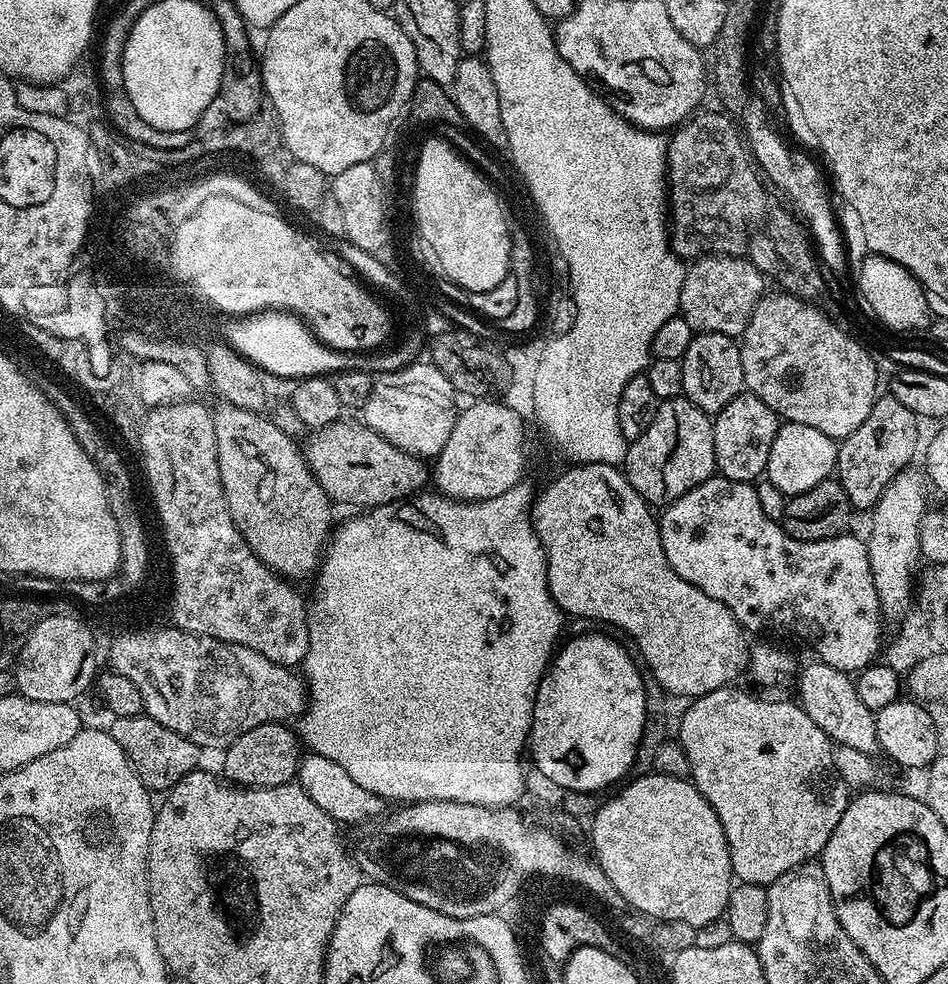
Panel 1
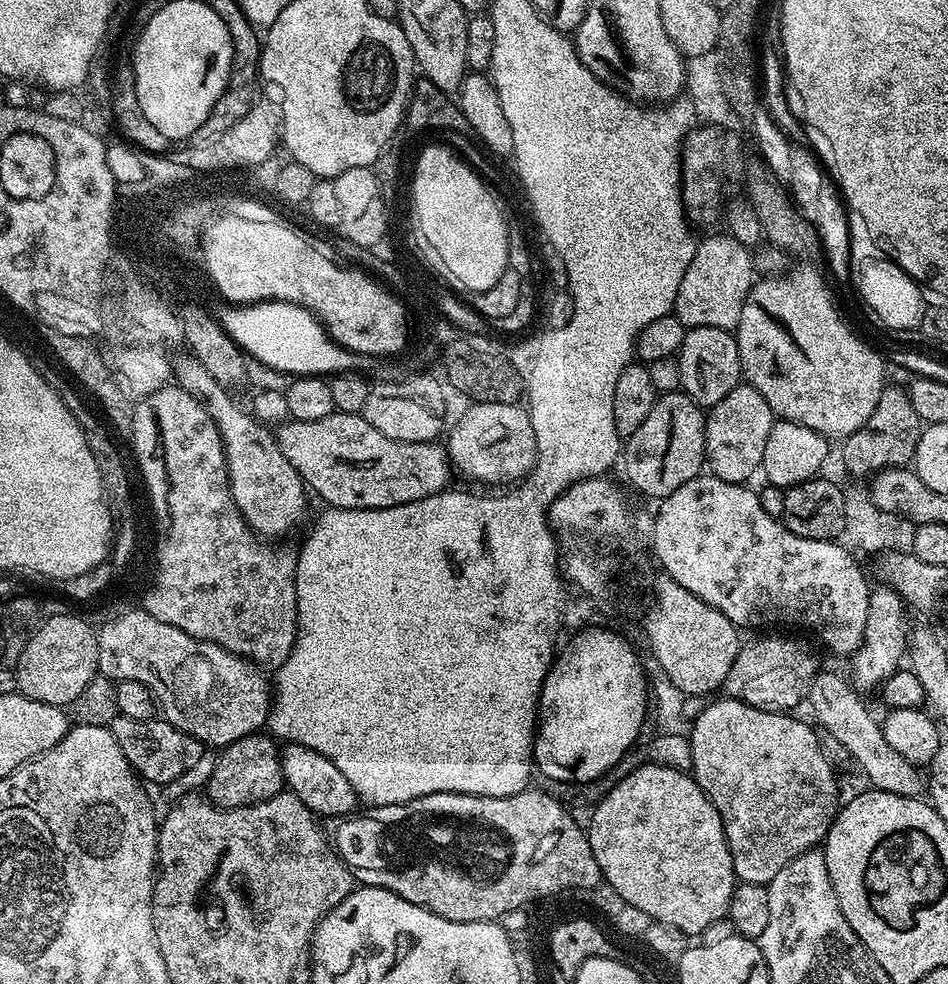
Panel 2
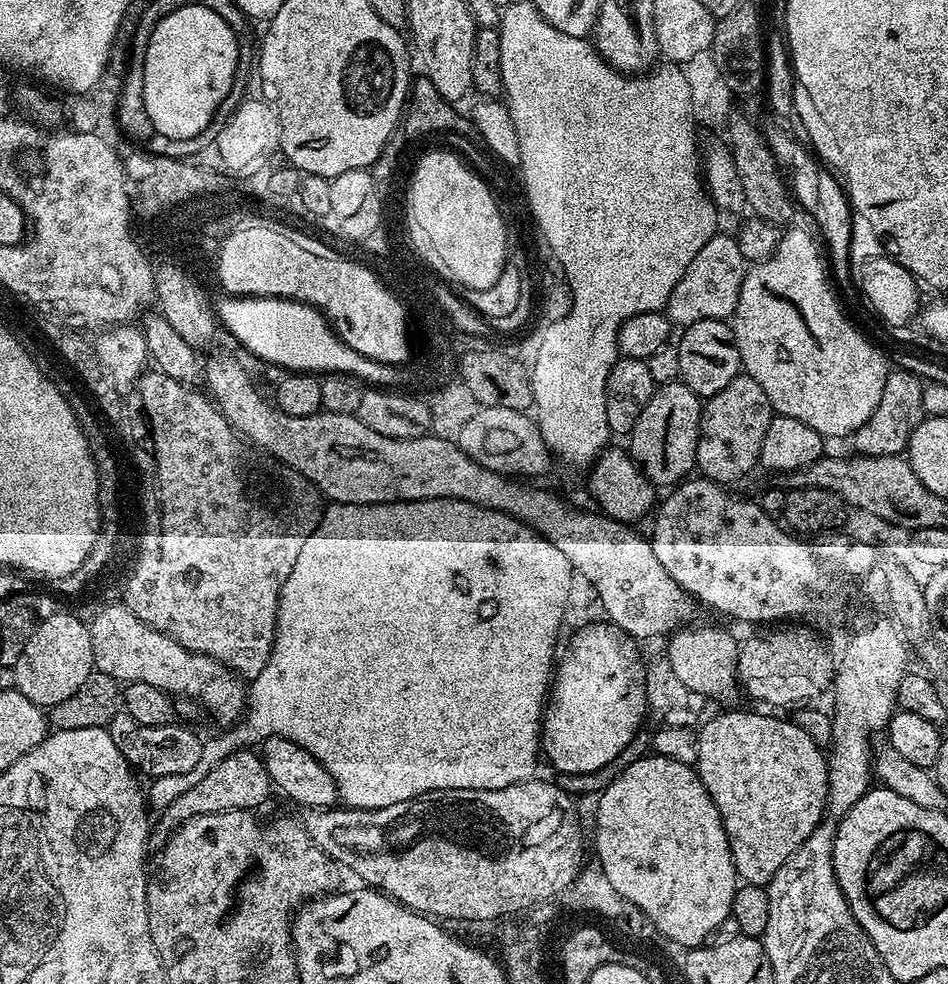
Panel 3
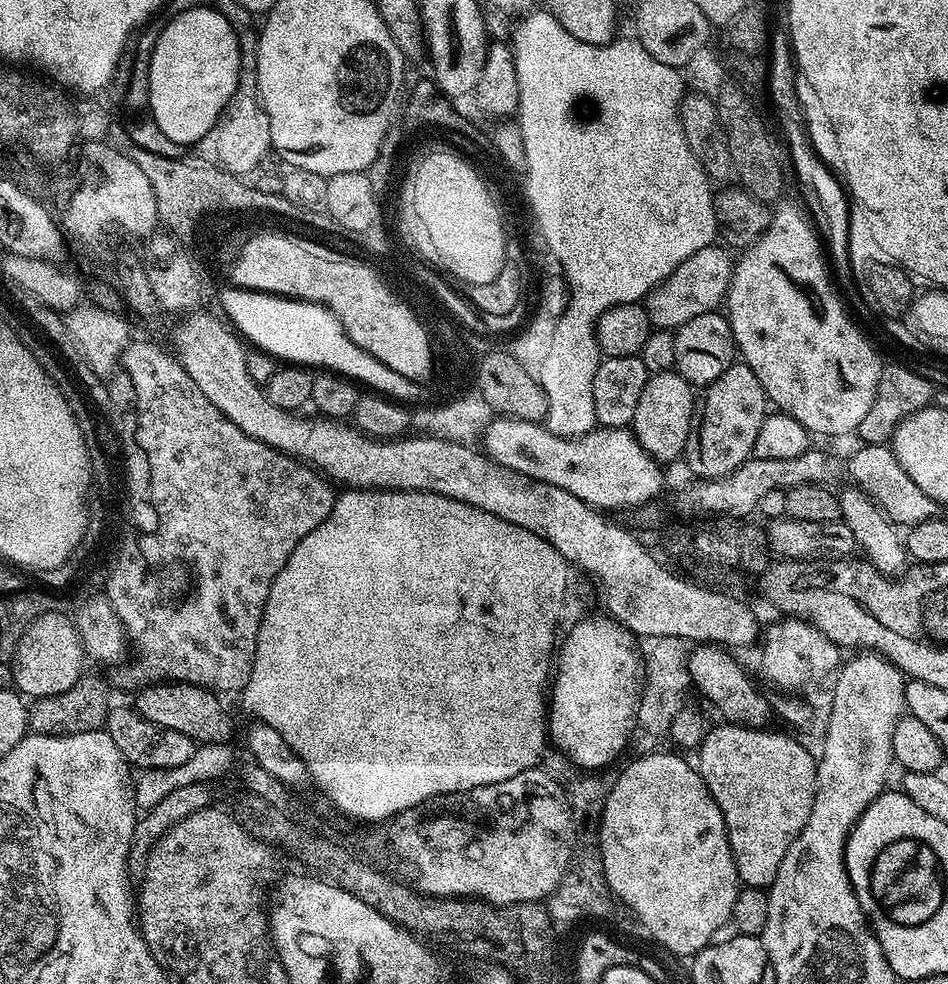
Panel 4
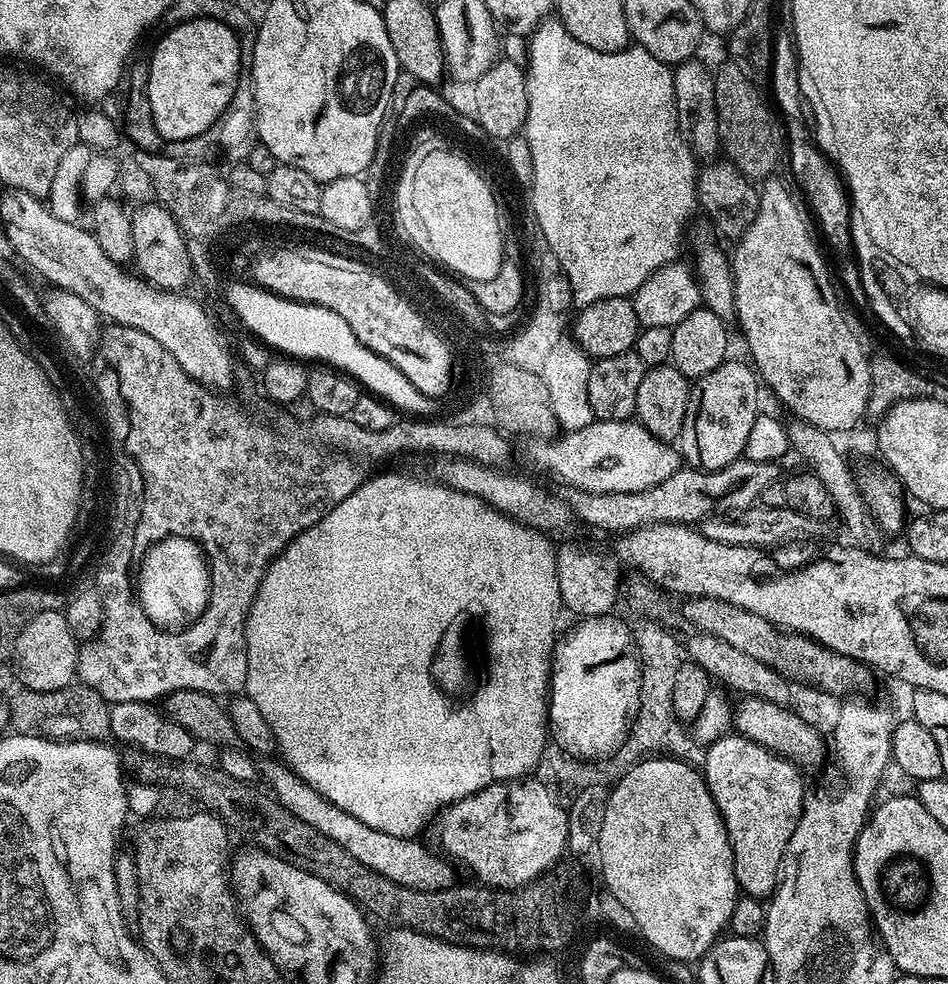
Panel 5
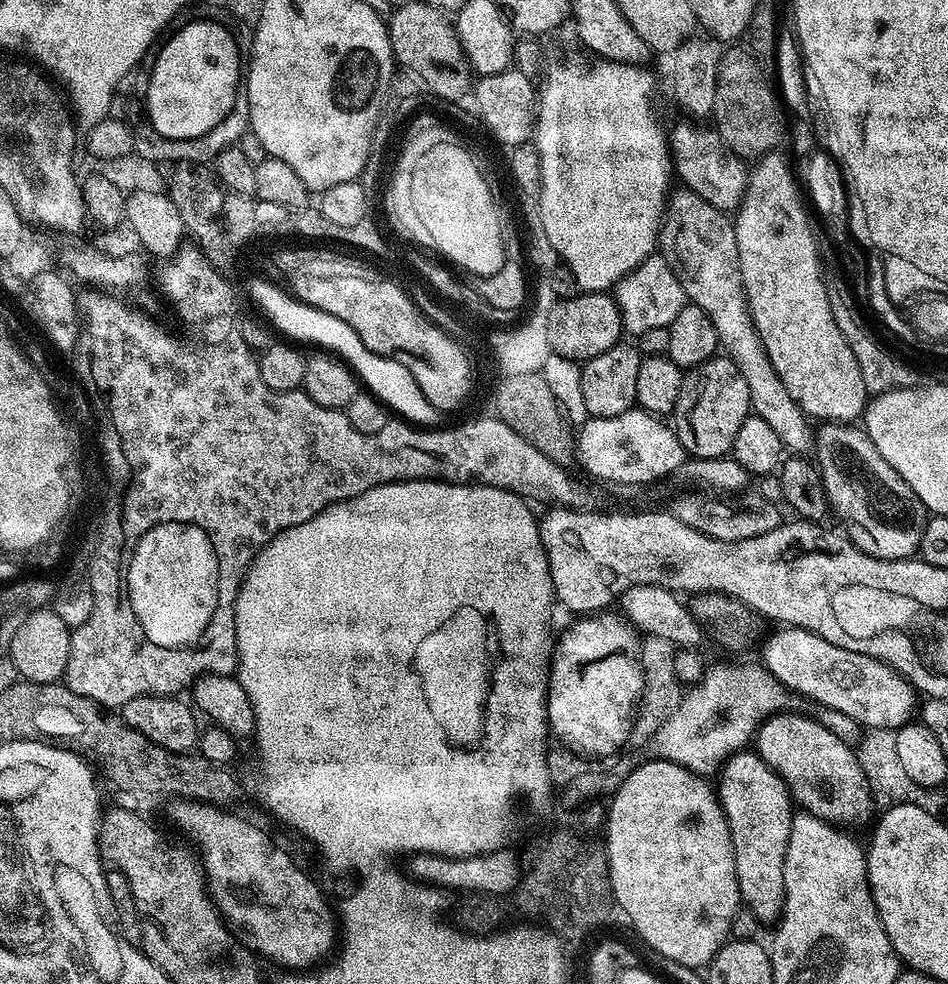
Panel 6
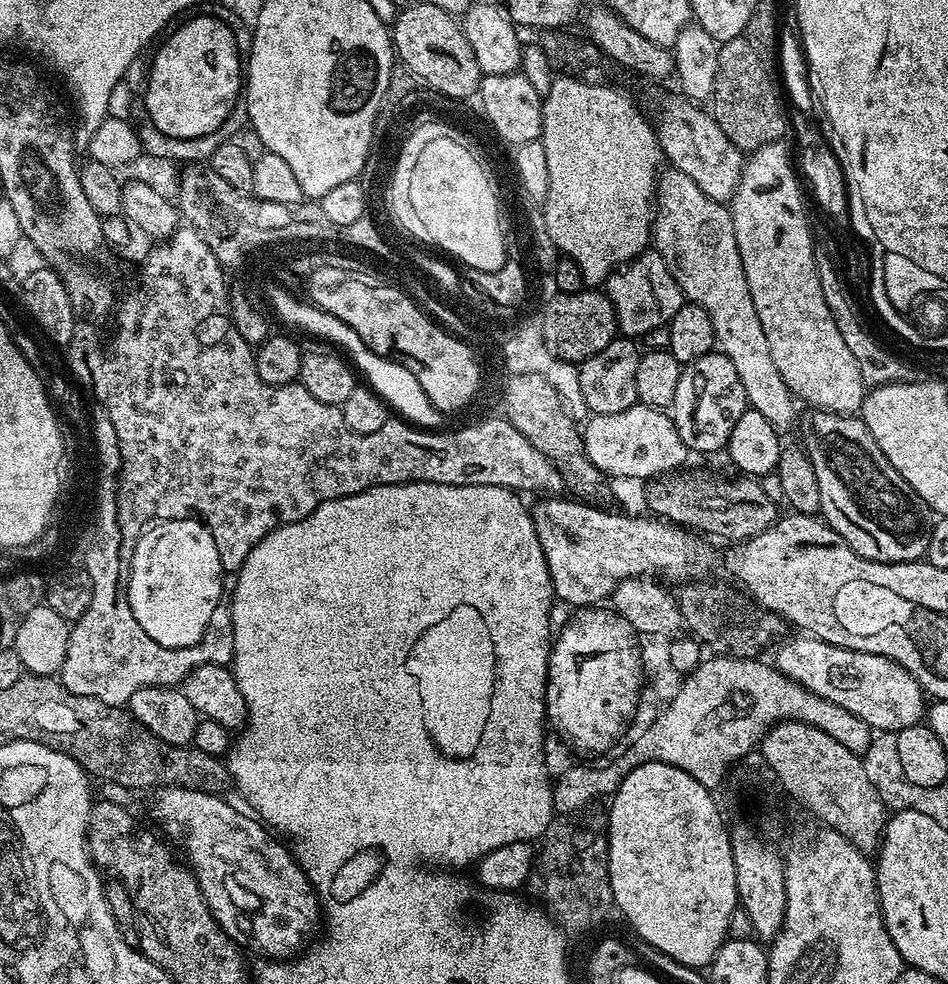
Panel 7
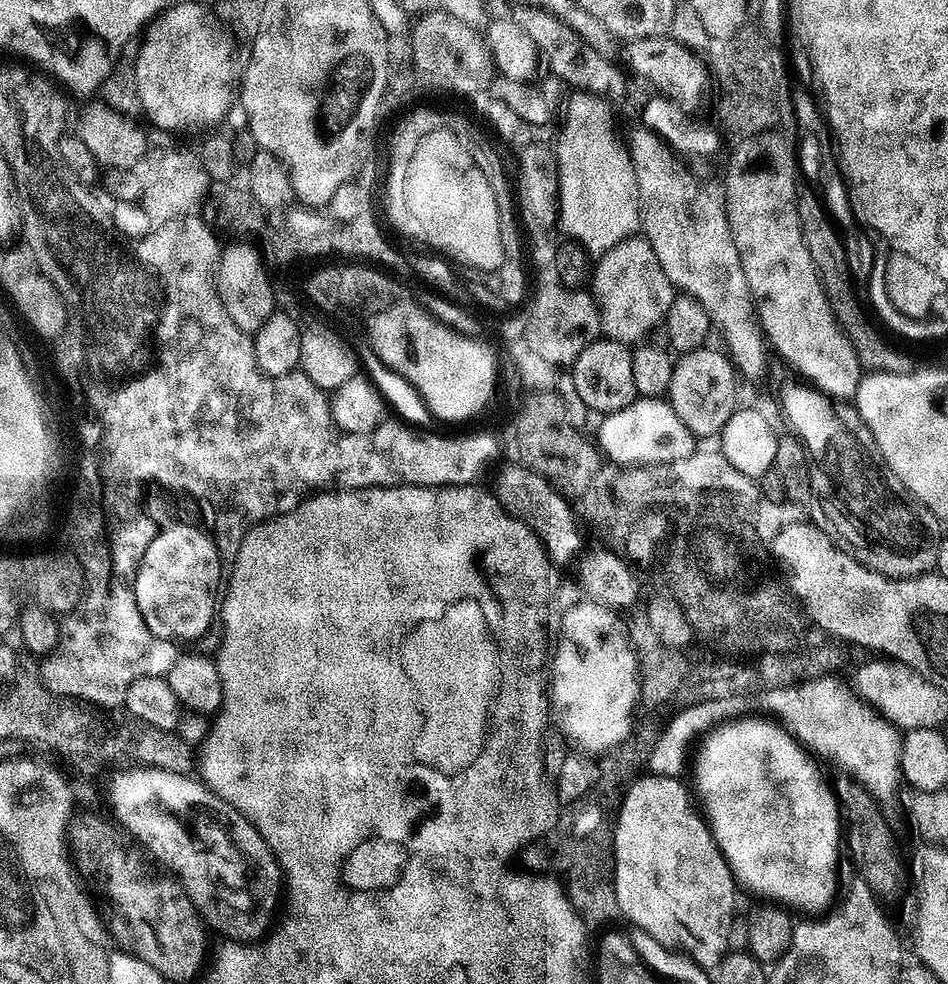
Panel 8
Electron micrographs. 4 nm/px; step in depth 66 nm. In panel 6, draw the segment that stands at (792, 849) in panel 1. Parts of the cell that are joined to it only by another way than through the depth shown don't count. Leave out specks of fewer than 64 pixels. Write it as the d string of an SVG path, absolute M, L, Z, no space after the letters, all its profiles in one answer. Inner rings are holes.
M752 750L731 753L719 769L719 776L718 795L722 810L726 814L726 822L730 826L734 866L743 907L749 908L762 922L779 921L784 911L784 859L786 846L790 842L790 826L794 815L792 794L783 778Z

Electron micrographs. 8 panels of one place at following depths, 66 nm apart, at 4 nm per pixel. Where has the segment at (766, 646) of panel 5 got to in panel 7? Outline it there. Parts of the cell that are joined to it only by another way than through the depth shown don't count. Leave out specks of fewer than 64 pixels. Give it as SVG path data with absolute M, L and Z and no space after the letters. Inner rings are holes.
M796 634L793 640L787 640L779 645L774 667L806 690L834 702L834 706L850 710L850 714L866 722L869 728L895 734L925 719L926 693L898 662L878 654L834 646L807 634Z

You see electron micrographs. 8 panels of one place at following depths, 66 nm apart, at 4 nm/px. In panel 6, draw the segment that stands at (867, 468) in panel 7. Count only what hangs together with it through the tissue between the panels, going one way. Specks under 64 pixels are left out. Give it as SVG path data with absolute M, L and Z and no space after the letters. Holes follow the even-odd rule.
M828 422L824 429L816 432L816 454L820 460L818 467L824 478L824 489L833 513L837 512L852 527L851 539L866 554L883 560L906 560L917 555L920 539L926 523L924 503L906 486L902 474L878 454L878 446L868 437L863 427L848 422Z

